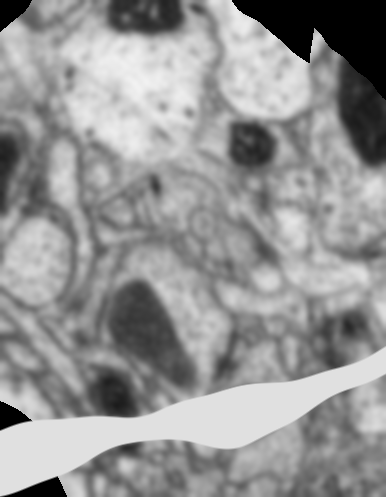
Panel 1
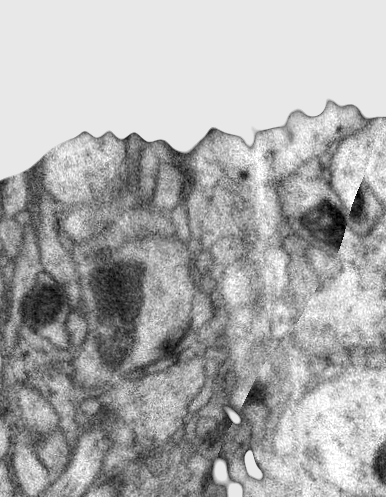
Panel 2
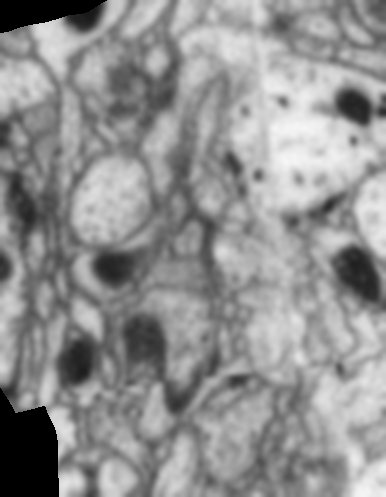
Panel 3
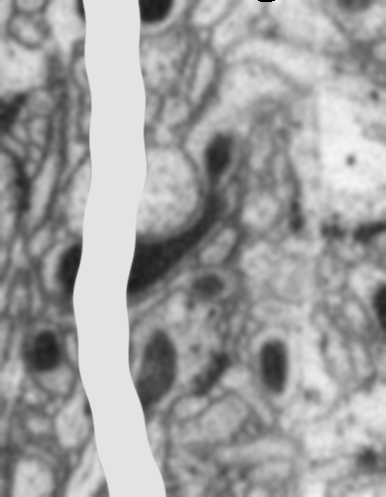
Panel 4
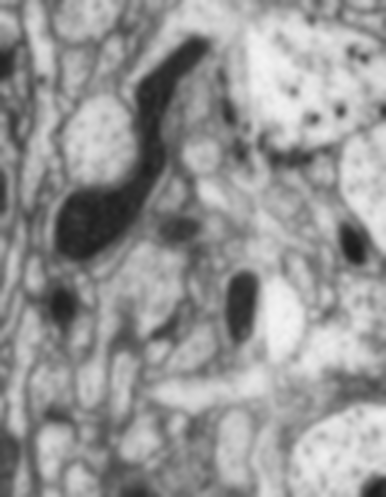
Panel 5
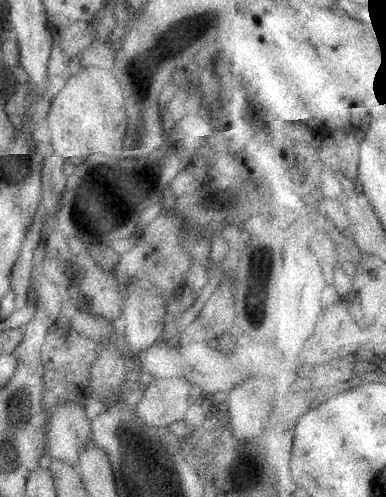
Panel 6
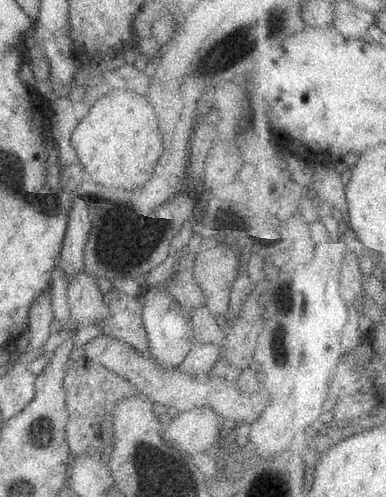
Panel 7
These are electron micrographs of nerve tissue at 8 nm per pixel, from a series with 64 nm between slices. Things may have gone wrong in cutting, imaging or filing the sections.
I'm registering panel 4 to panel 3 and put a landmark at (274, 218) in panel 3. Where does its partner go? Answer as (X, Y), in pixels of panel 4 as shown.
(312, 234)

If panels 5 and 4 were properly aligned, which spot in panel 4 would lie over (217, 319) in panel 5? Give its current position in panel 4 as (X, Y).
(254, 382)

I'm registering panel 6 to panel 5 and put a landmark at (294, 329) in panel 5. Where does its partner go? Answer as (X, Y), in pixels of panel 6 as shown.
(306, 307)

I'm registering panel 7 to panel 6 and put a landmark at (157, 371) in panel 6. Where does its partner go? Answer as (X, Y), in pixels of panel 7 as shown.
(174, 403)

